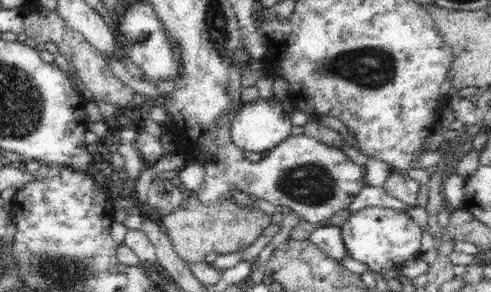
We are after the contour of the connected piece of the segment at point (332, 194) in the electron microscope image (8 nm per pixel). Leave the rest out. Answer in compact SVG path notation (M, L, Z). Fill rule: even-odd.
M229 126L218 128L217 134L214 162L204 164L204 183L196 192L202 202L231 198L232 192L239 190L249 197L282 206L285 211L294 211L304 222L315 226L328 221L338 210L349 208L367 184L363 166L354 164L341 149L317 142L315 138L290 136L274 146L260 162L250 162L240 156L240 150L231 141Z

